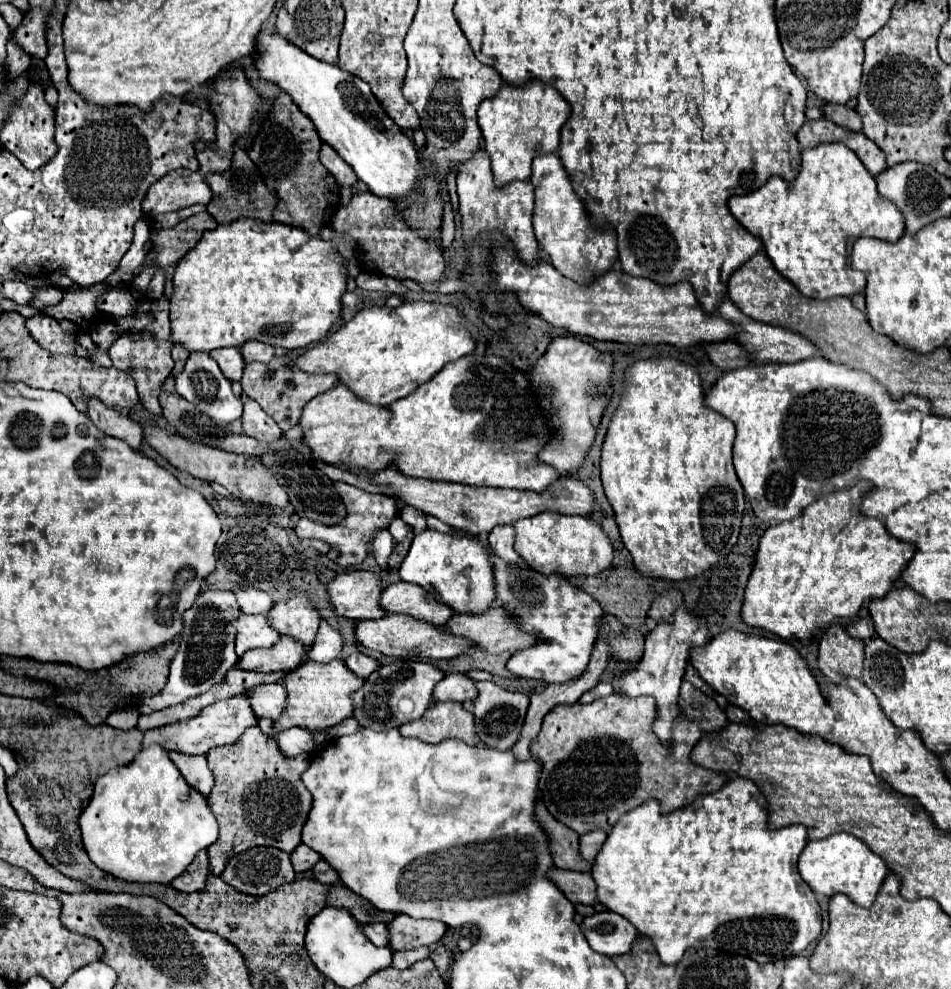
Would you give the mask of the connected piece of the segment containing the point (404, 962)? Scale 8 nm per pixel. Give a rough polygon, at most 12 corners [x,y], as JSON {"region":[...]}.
{"region":[[427,947],[393,953],[393,967],[407,969],[431,953]]}

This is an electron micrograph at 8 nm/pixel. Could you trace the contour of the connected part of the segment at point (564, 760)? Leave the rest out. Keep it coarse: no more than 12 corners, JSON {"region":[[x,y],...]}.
{"region":[[613,693],[545,715],[541,799],[579,835],[657,799],[671,813],[727,783],[671,747],[653,697]]}

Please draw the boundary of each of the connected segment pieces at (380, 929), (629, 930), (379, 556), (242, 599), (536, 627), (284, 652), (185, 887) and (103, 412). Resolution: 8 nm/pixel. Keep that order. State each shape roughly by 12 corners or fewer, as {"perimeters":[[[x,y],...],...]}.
{"perimeters":[[[385,923],[361,925],[363,935],[377,947],[389,945]],[[613,911],[585,917],[581,931],[607,957],[627,953],[637,929]],[[381,531],[373,541],[373,555],[381,571],[393,551],[389,531]],[[233,587],[239,609],[267,615],[271,597],[255,587]],[[489,549],[497,605],[535,633],[517,677],[565,683],[593,653],[601,605],[557,573]],[[293,637],[271,649],[247,651],[237,661],[243,671],[293,671],[307,649]],[[201,851],[171,885],[183,893],[205,889],[209,857]],[[89,399],[89,419],[135,451],[143,429],[129,417]]]}

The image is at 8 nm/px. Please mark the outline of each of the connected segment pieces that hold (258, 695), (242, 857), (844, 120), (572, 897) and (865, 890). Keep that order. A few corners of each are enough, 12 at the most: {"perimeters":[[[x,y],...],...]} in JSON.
{"perimeters":[[[283,685],[249,689],[257,717],[277,719],[285,707]],[[253,847],[231,857],[221,879],[267,895],[295,879],[289,853]],[[823,105],[823,117],[861,131],[861,117],[845,105]],[[547,871],[571,903],[593,905],[597,901],[591,873]],[[847,833],[809,841],[799,873],[815,893],[873,905],[887,875]]]}

